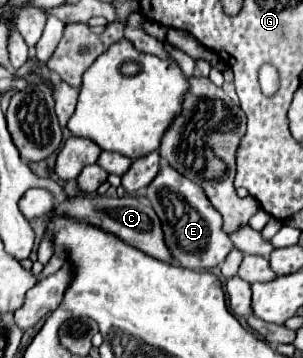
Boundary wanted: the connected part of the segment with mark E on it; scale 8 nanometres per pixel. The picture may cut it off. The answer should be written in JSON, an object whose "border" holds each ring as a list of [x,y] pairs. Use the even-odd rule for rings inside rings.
{"border":[[[169,164],[161,166],[159,174],[147,186],[147,200],[159,216],[165,232],[165,242],[173,252],[173,258],[183,268],[215,268],[231,252],[233,242],[221,232],[221,214],[209,204],[207,194],[189,178],[183,178]]]}

